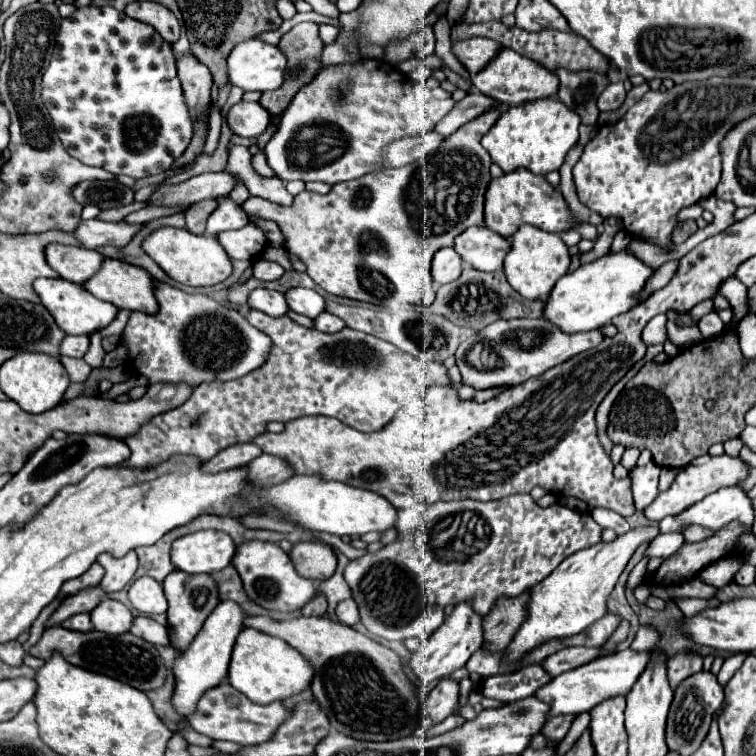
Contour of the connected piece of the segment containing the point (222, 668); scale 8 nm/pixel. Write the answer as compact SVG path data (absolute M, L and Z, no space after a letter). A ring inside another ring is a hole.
M224 600L220 602L214 612L206 618L202 630L198 632L198 636L192 640L192 644L180 652L174 660L172 672L176 678L174 684L174 694L172 694L172 706L174 710L186 720L188 716L192 716L196 712L196 704L202 698L204 692L212 690L214 686L220 686L226 682L228 678L228 664L230 664L230 656L232 656L232 648L236 642L236 636L242 630L242 622L244 622L244 612L236 602Z

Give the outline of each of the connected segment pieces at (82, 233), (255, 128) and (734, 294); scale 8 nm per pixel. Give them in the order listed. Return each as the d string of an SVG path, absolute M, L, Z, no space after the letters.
M82 220L76 228L74 236L86 248L98 246L126 246L134 234L142 228L142 224L128 224L128 222L102 222L102 220Z
M240 102L228 114L228 126L242 138L260 136L270 124L270 112L258 102Z
M732 278L728 282L724 282L724 286L720 286L720 294L728 298L730 306L732 306L732 324L738 324L750 310L748 310L748 288Z

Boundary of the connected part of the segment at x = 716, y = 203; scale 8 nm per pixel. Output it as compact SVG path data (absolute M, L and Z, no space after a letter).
M708 196L700 202L700 206L704 210L710 210L714 214L714 222L712 222L712 232L714 234L720 234L724 232L726 228L730 228L732 224L736 224L734 220L734 212L736 212L736 206L732 202L722 202L718 200L716 196Z

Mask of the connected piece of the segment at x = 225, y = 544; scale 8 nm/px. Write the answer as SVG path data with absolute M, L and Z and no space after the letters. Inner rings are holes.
M200 530L172 542L172 564L188 574L212 574L226 568L236 552L232 538L218 530Z

